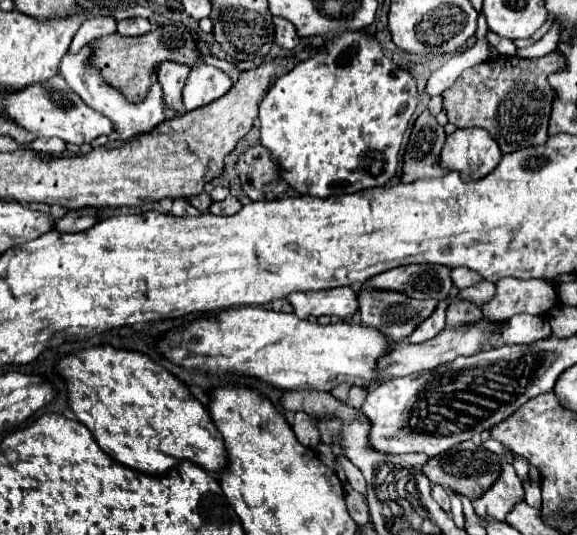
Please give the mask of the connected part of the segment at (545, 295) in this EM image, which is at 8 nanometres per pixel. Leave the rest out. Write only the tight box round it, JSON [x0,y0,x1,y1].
[482,279,558,323]

